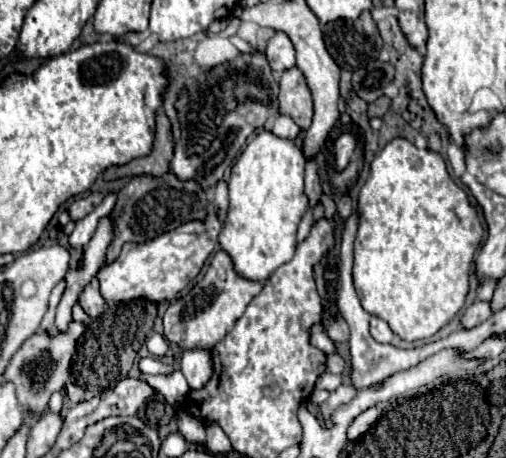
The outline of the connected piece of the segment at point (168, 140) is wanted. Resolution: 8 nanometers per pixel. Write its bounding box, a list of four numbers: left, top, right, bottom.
[103,112,173,180]

